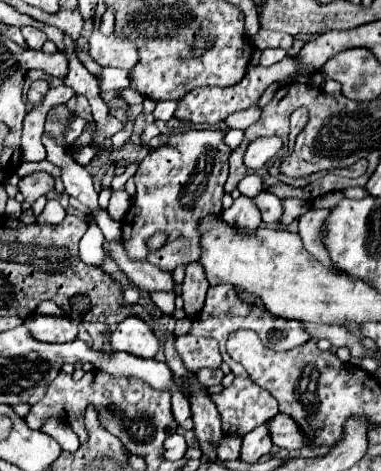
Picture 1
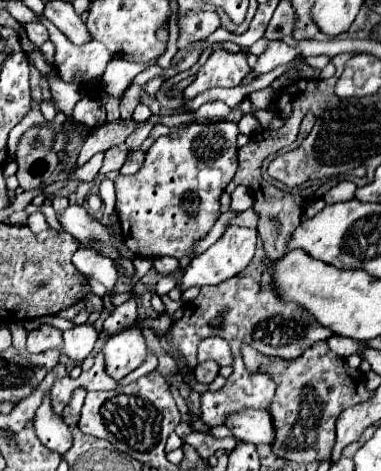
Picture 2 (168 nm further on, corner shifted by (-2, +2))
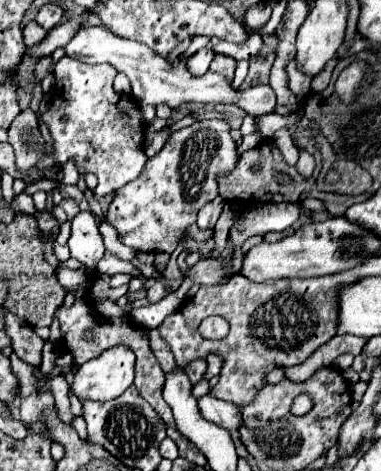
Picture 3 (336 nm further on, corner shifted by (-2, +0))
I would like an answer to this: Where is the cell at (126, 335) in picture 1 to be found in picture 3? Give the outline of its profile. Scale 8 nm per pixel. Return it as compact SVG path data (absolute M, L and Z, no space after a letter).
M115 346L77 368L71 392L79 400L113 400L133 384L133 370L135 354L129 348Z

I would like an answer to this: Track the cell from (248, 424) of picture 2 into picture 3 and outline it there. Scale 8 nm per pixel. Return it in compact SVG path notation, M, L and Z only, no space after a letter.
M201 396L197 400L199 404L199 412L203 414L203 418L223 426L225 430L239 430L241 426L241 416L239 410L235 408L235 404L225 402L225 400L215 400L213 396Z

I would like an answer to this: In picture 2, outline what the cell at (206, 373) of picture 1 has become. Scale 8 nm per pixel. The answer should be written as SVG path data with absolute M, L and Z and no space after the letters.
M203 362L203 364L197 364L195 368L195 380L201 382L201 384L211 384L219 374L219 366L217 362Z

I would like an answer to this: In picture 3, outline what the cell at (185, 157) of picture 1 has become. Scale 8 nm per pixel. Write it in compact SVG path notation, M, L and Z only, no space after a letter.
M199 120L169 136L165 148L149 158L137 180L113 194L107 222L117 230L121 242L137 252L167 252L177 248L183 230L197 220L199 208L217 196L217 176L231 172L239 156L223 120Z

